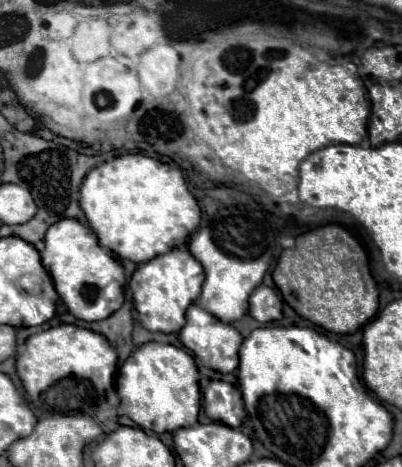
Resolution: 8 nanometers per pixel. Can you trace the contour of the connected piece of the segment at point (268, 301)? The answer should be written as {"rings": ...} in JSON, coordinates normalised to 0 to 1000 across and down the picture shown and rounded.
{"rings":[[[664,610],[639,615],[639,623],[629,623],[629,632],[619,636],[619,675],[649,692],[699,683],[699,657],[704,645],[694,627]]]}

